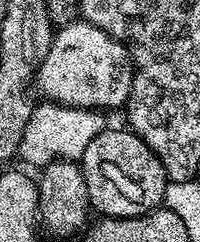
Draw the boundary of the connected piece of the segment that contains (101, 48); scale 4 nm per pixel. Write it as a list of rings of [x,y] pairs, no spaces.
[[[77,19],[69,25],[61,25],[53,32],[50,51],[42,59],[34,78],[35,88],[40,88],[41,98],[55,101],[61,105],[70,105],[75,109],[94,109],[109,111],[125,104],[130,95],[134,66],[128,55],[128,46],[117,37],[111,37],[106,31],[94,27],[90,22]]]

